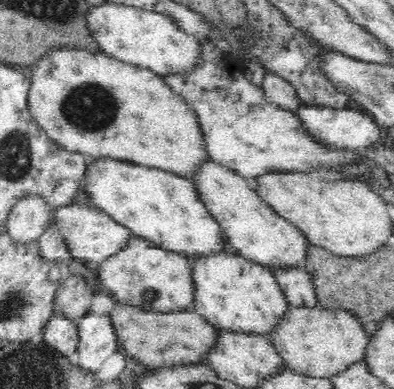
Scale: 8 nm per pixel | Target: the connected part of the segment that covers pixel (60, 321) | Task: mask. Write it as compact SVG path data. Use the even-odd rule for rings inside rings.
M54 315L45 325L41 339L44 339L58 353L70 357L72 363L76 362L80 343L77 320L69 319L67 316Z

